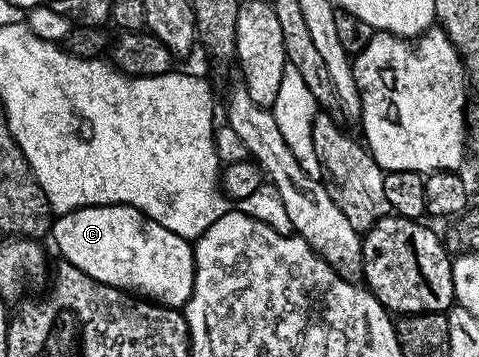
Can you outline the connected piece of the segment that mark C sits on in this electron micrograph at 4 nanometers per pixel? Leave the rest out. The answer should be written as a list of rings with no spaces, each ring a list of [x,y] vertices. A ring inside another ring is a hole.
[[[83,206],[79,210],[70,210],[52,221],[49,238],[55,241],[62,261],[81,268],[81,272],[93,276],[93,280],[101,280],[101,284],[109,284],[144,300],[172,308],[186,307],[193,292],[195,252],[192,243],[177,236],[177,232],[169,232],[169,228],[161,228],[157,220],[139,210],[132,210],[130,206]]]

